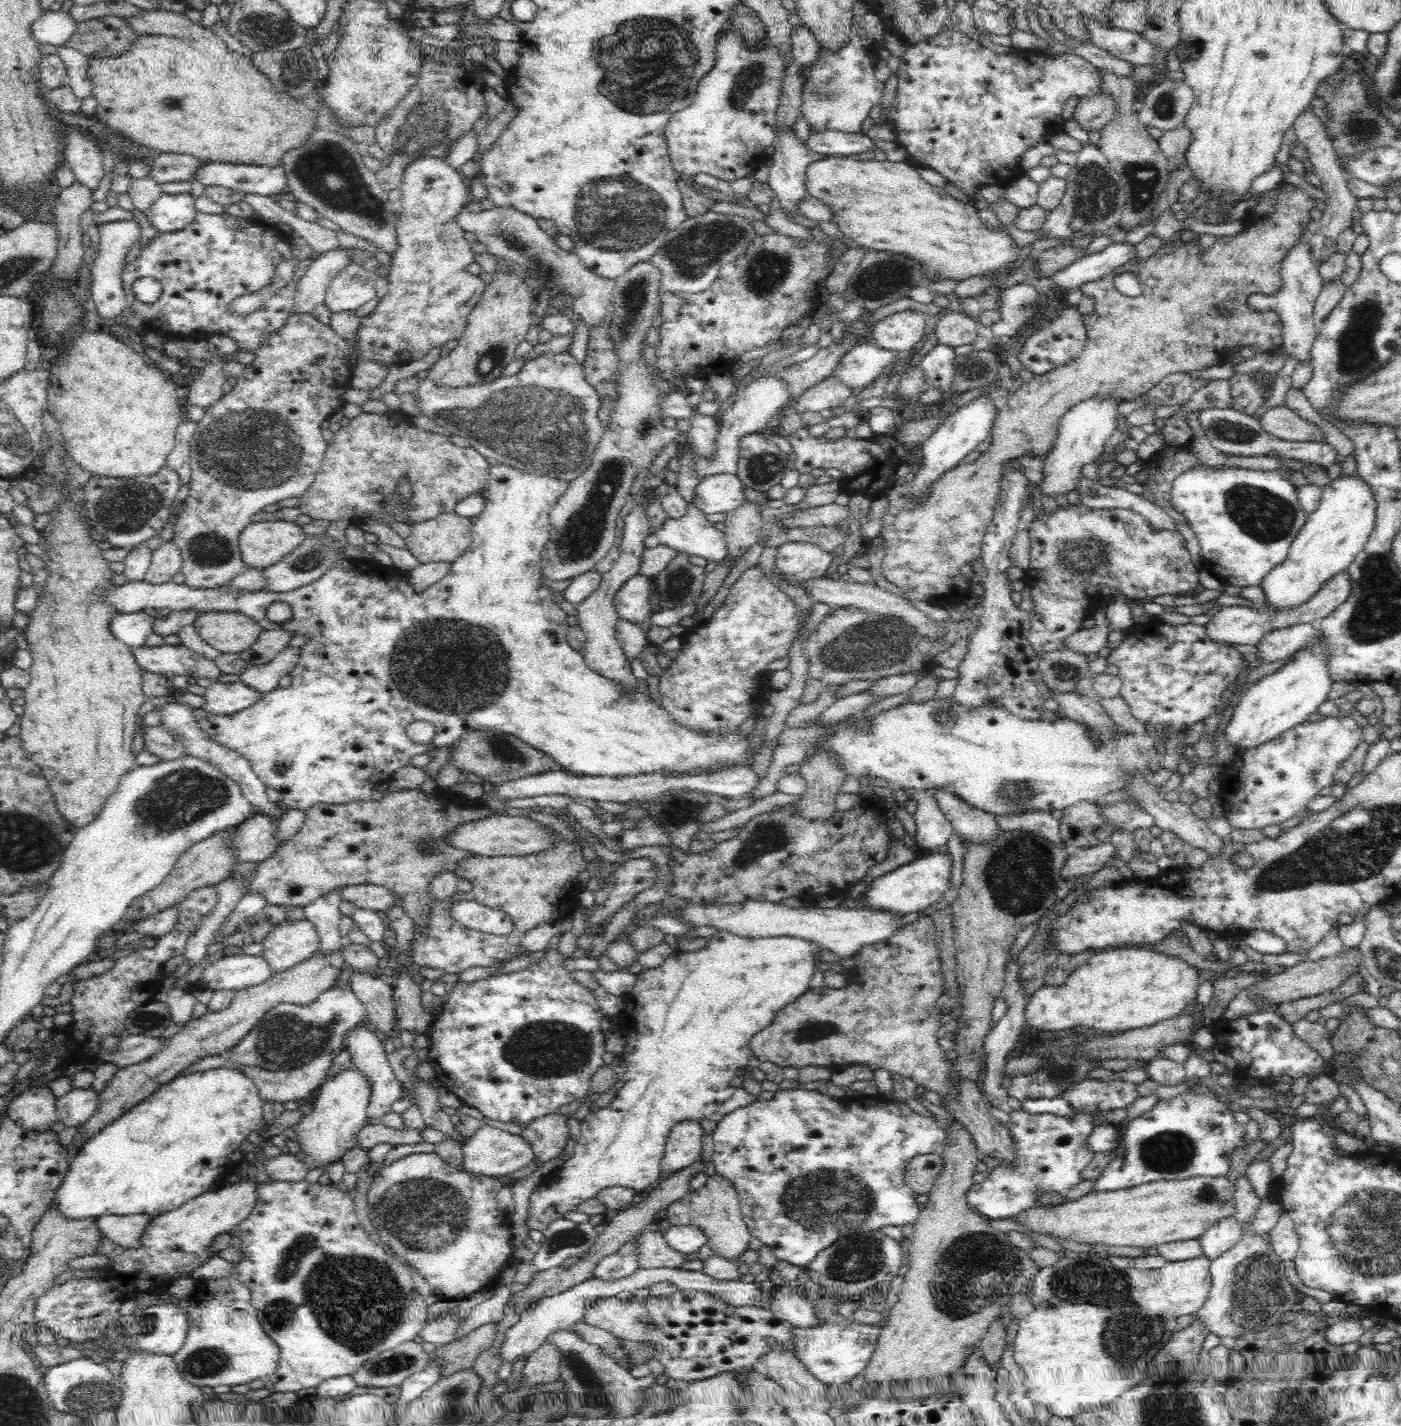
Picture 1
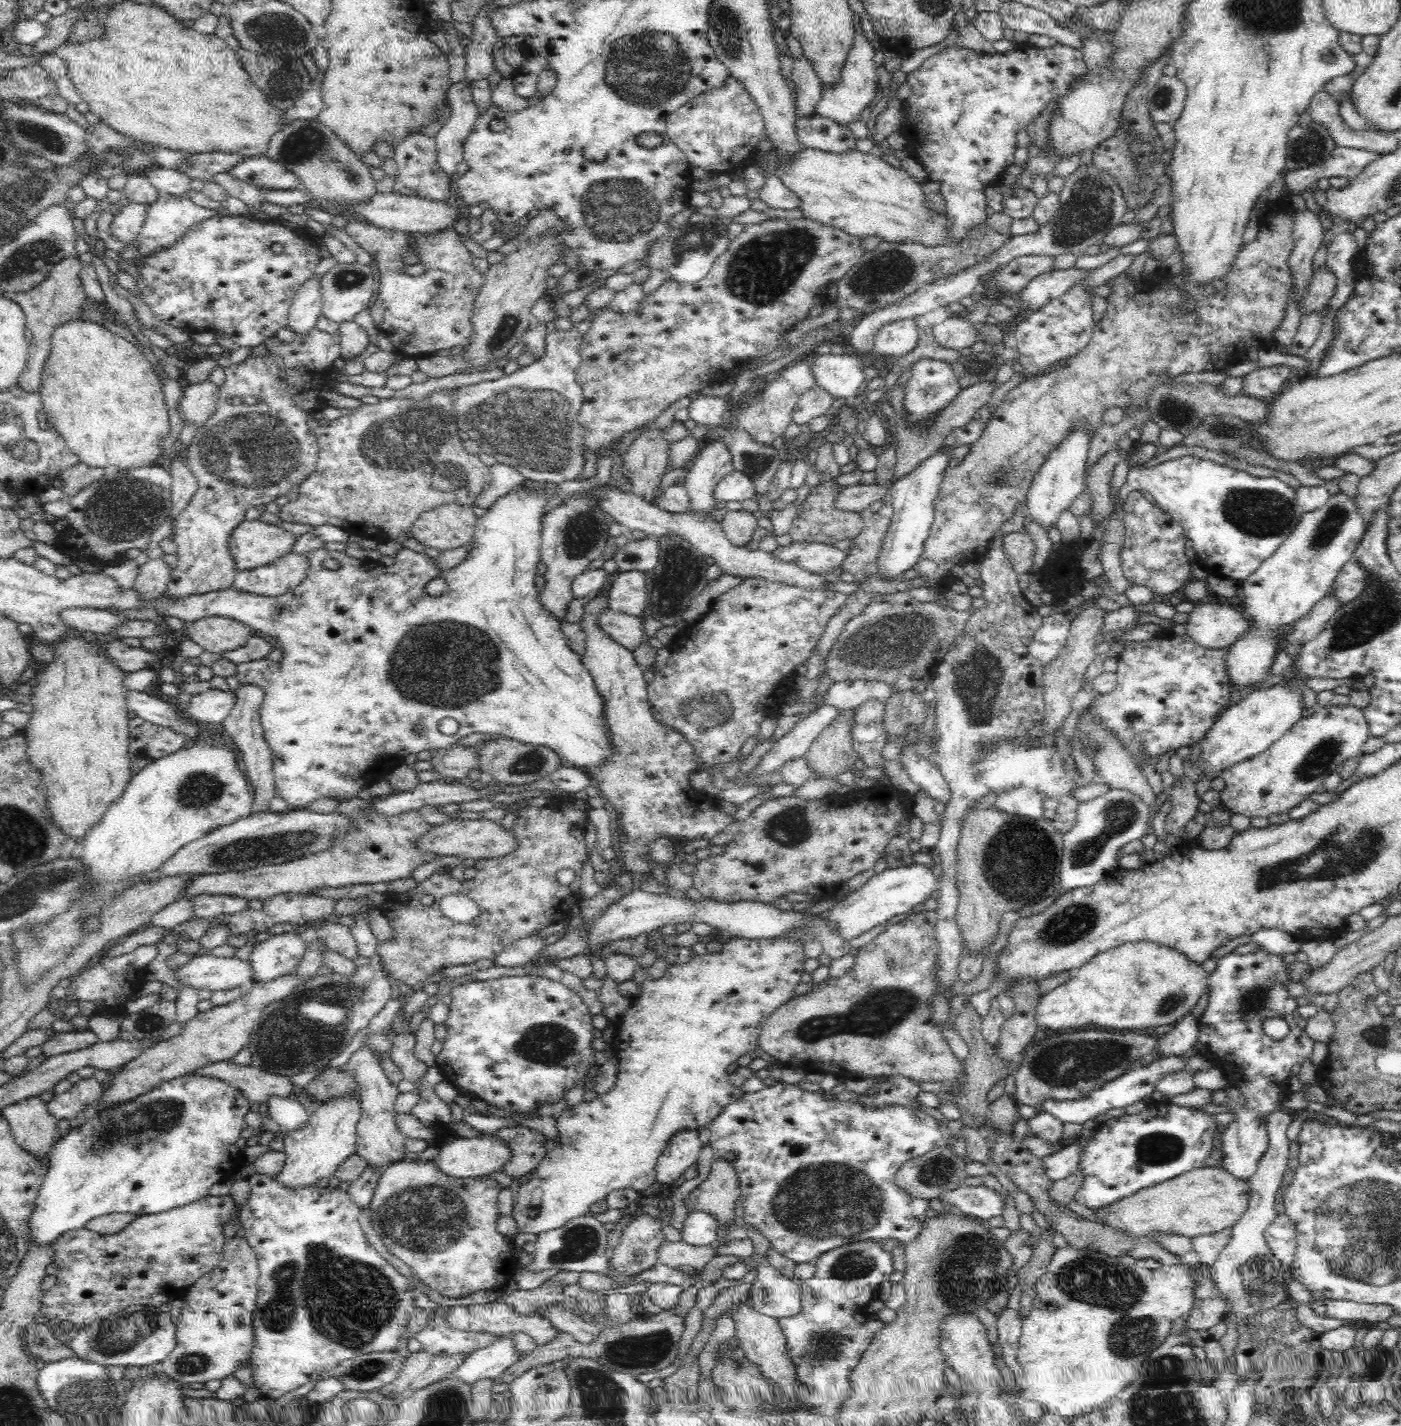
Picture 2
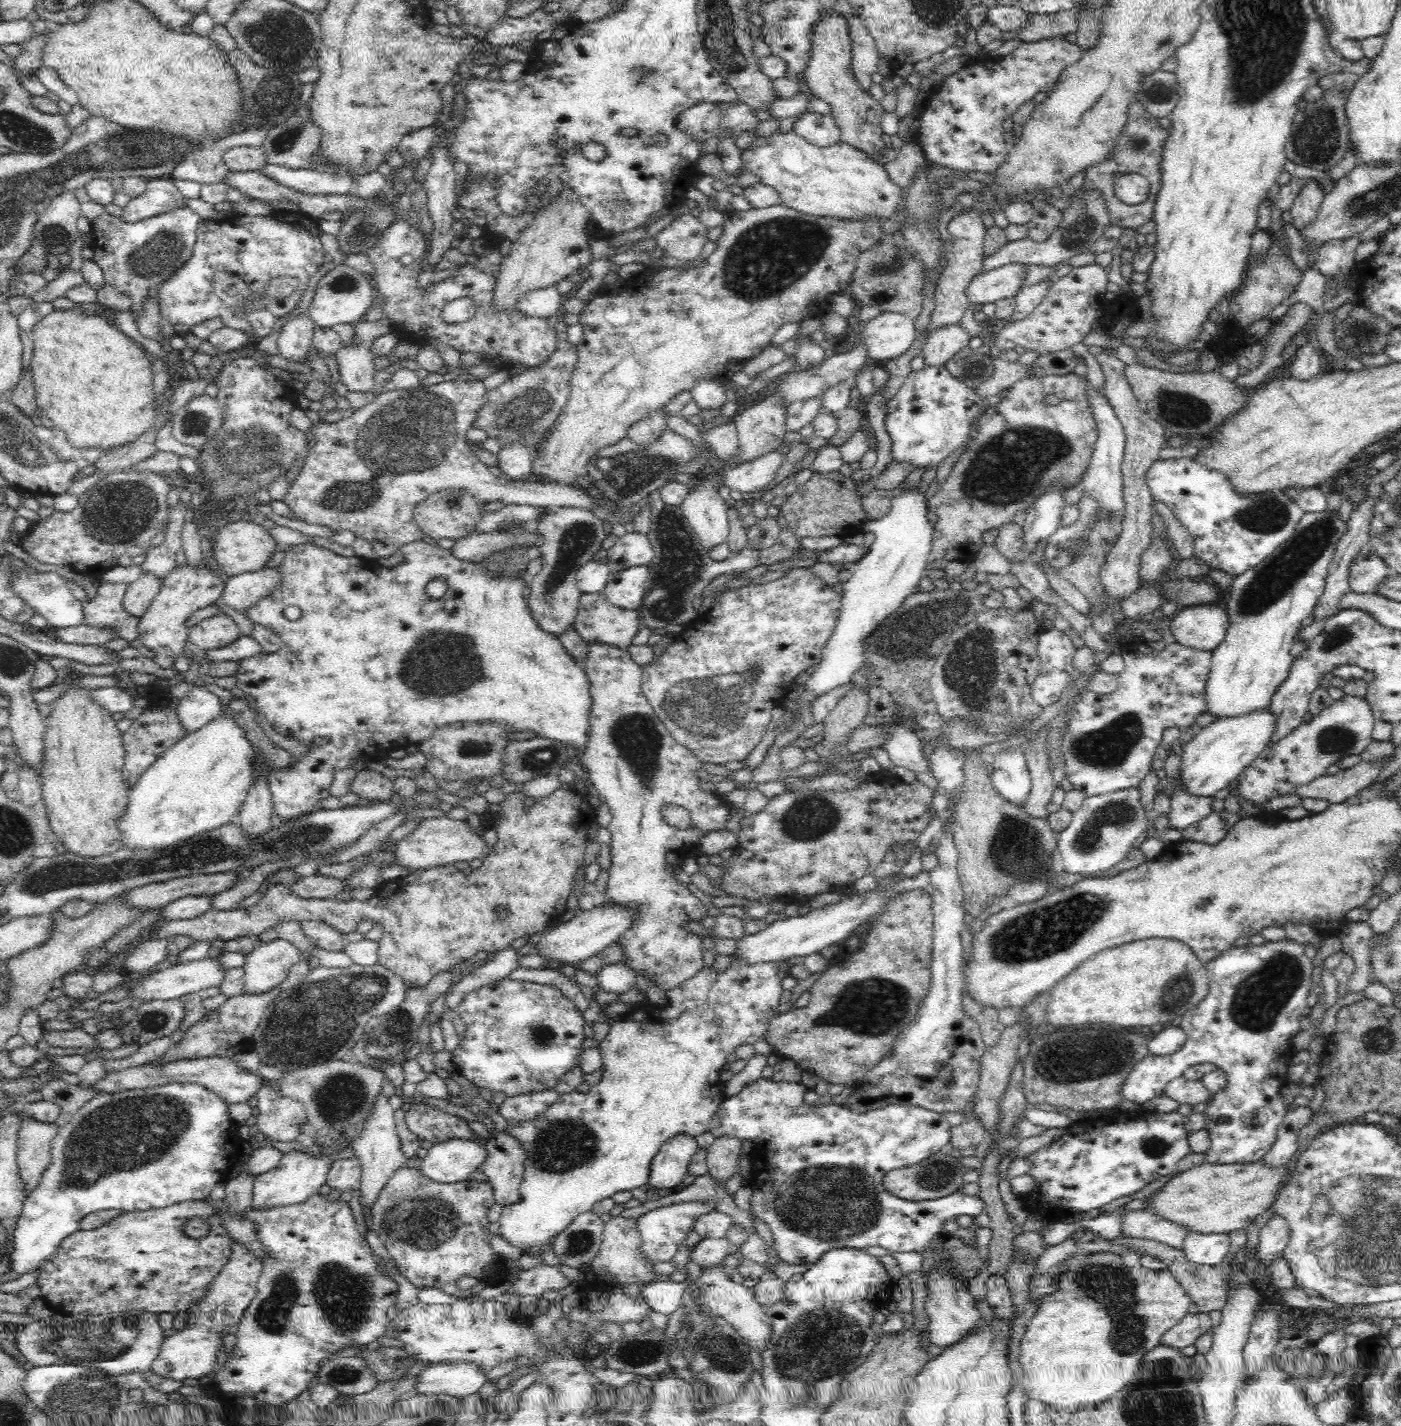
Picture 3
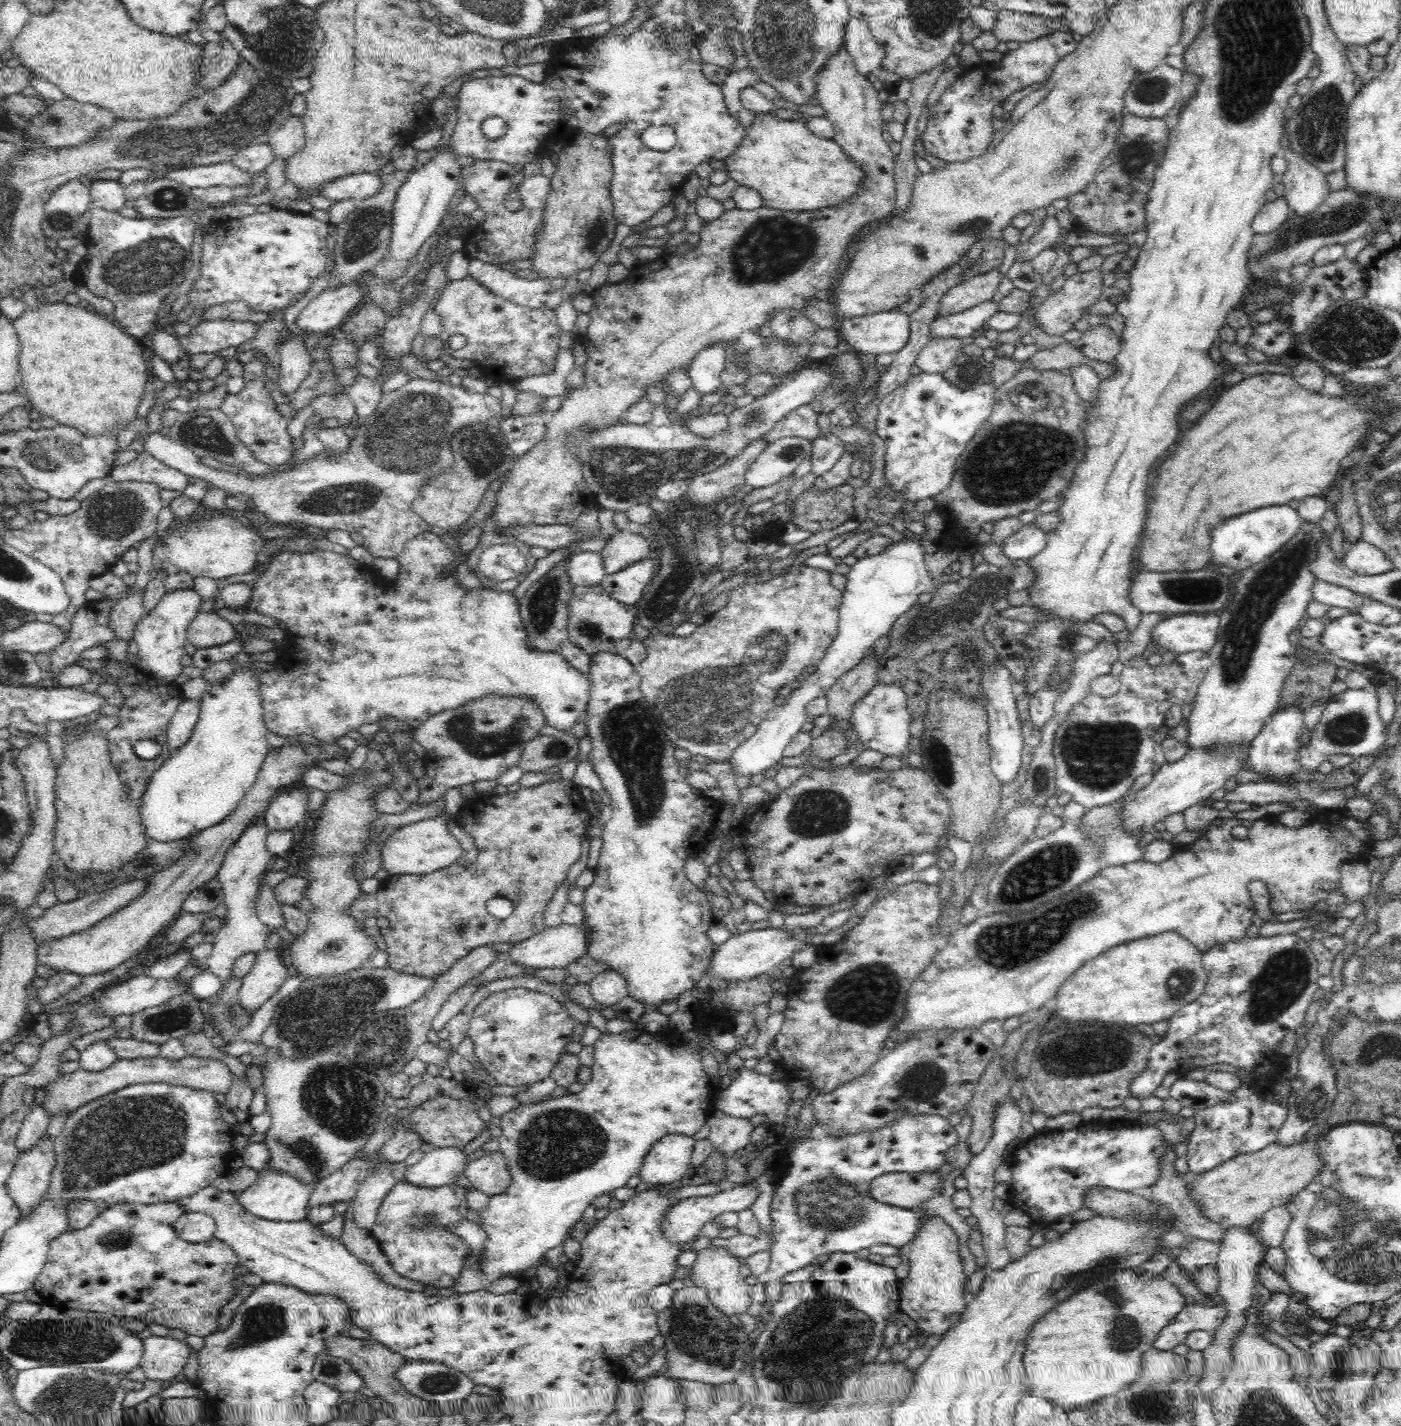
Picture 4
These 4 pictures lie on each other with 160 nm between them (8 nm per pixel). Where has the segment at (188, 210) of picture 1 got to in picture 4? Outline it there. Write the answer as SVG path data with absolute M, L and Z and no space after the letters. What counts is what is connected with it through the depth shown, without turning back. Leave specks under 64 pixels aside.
M92 209L92 218L84 233L83 242L87 246L87 252L75 266L74 278L79 285L86 286L92 294L112 300L115 310L111 319L123 329L127 335L132 335L136 340L146 342L150 330L154 328L156 314L162 310L160 300L166 295L178 292L186 276L186 272L192 267L192 239L196 228L196 221L189 215L174 216L172 218L140 217L128 218L120 213Z

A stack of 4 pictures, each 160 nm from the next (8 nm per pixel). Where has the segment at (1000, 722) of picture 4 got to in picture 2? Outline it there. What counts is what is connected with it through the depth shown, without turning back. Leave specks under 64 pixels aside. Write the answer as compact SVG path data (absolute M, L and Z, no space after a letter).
M1014 787L1004 791L995 802L996 809L1010 815L1032 819L1046 819L1043 817L1042 802L1044 798L1036 789L1028 787Z

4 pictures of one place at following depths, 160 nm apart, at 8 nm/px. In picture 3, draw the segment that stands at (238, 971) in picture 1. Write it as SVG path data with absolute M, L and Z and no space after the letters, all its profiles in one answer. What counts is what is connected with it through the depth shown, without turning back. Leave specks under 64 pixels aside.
M218 958L178 962L152 973L142 985L130 991L138 1000L172 1000L208 987L219 987L227 969Z

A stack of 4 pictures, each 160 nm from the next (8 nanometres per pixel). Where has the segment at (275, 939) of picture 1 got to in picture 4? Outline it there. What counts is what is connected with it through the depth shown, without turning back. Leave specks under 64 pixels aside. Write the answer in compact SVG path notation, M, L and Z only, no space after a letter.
M280 948L264 949L255 956L256 961L250 972L241 978L242 985L236 996L242 1008L254 1012L293 973L293 970L284 964Z

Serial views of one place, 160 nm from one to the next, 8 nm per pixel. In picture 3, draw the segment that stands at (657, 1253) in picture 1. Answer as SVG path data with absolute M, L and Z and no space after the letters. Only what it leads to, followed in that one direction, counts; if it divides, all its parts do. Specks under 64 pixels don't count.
M726 1237L713 1239L700 1239L692 1248L688 1259L700 1266L701 1270L721 1264L721 1260L734 1254L739 1246L730 1243Z

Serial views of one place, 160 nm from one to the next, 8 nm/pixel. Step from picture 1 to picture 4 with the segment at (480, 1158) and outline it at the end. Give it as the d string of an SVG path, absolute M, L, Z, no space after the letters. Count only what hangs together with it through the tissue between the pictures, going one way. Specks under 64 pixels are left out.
M454 1146L434 1147L416 1164L408 1166L404 1179L416 1186L438 1188L451 1185L465 1171L469 1154Z

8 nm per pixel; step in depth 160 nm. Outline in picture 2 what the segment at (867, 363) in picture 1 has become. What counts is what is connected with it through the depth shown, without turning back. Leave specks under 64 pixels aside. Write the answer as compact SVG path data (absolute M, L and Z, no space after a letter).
M857 353L817 355L810 358L811 371L816 385L826 390L834 399L854 397L865 380L863 368L867 356Z

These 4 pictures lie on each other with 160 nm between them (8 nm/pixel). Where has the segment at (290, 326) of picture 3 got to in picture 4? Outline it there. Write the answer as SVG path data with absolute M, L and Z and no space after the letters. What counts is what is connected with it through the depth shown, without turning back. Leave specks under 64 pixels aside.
M291 334L278 344L277 351L280 356L278 388L284 394L292 395L308 378L313 361L312 355L304 346L304 341Z

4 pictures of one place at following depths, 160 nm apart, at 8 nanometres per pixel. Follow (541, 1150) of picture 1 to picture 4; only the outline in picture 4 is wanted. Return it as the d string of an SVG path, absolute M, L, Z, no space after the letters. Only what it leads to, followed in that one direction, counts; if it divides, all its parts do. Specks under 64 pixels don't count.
M500 1150L468 1163L463 1174L468 1176L472 1187L490 1197L502 1194L512 1184L508 1161Z

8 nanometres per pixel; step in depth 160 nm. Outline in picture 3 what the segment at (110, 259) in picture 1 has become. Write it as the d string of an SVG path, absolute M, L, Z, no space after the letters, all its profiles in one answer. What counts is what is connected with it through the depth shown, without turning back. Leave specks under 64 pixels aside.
M170 177L149 179L146 193L129 201L123 208L120 219L126 223L138 222L183 207L184 201Z

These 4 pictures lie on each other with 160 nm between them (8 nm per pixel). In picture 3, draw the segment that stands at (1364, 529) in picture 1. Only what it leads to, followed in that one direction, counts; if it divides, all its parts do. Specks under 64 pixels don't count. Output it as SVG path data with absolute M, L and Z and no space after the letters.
M1337 510L1303 513L1295 534L1272 551L1250 570L1234 577L1230 588L1230 602L1226 608L1230 622L1224 640L1212 651L1212 668L1205 688L1206 711L1217 718L1244 716L1252 710L1269 706L1276 688L1288 677L1294 657L1288 654L1301 630L1300 622L1312 614L1315 604L1324 592L1328 567L1333 559L1336 544L1346 536L1348 522L1340 519Z

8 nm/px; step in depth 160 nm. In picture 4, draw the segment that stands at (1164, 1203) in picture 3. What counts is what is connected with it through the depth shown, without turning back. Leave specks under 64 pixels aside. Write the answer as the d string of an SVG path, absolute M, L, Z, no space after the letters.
M1316 1140L1289 1147L1272 1143L1260 1152L1242 1154L1206 1172L1190 1173L1186 1176L1186 1191L1198 1212L1220 1228L1252 1228L1267 1210L1286 1204L1291 1196L1308 1186L1320 1168L1322 1162L1317 1154Z

